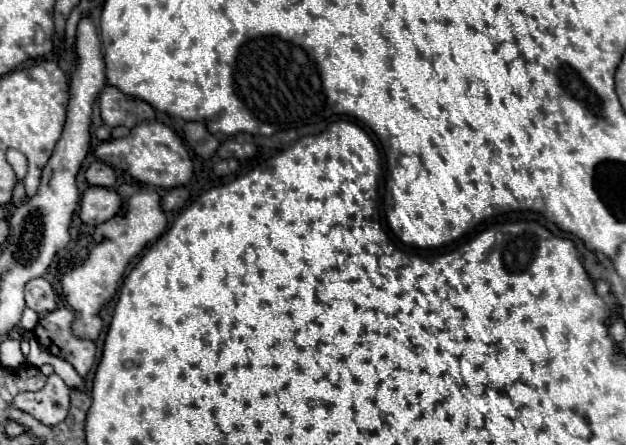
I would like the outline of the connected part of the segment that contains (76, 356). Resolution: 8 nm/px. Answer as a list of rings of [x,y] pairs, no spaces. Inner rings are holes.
[[[58,307],[42,315],[34,327],[34,339],[46,349],[46,339],[50,343],[50,353],[68,361],[80,377],[86,377],[94,365],[96,345],[92,341],[80,341],[72,335],[70,323],[74,319],[72,309]]]

